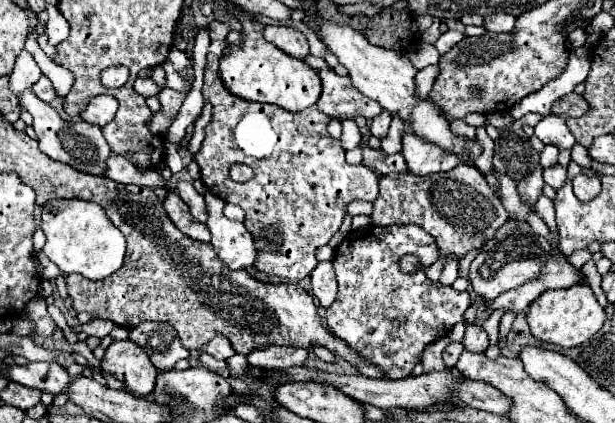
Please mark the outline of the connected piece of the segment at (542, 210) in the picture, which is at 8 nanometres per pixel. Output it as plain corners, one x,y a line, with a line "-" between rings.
541,193
539,199
537,199
537,203
535,203
535,209
537,209
537,215
543,217
543,221
547,223
547,227
551,229
551,233
557,235
557,225
555,225
555,207
553,207
553,201
551,201
545,193

